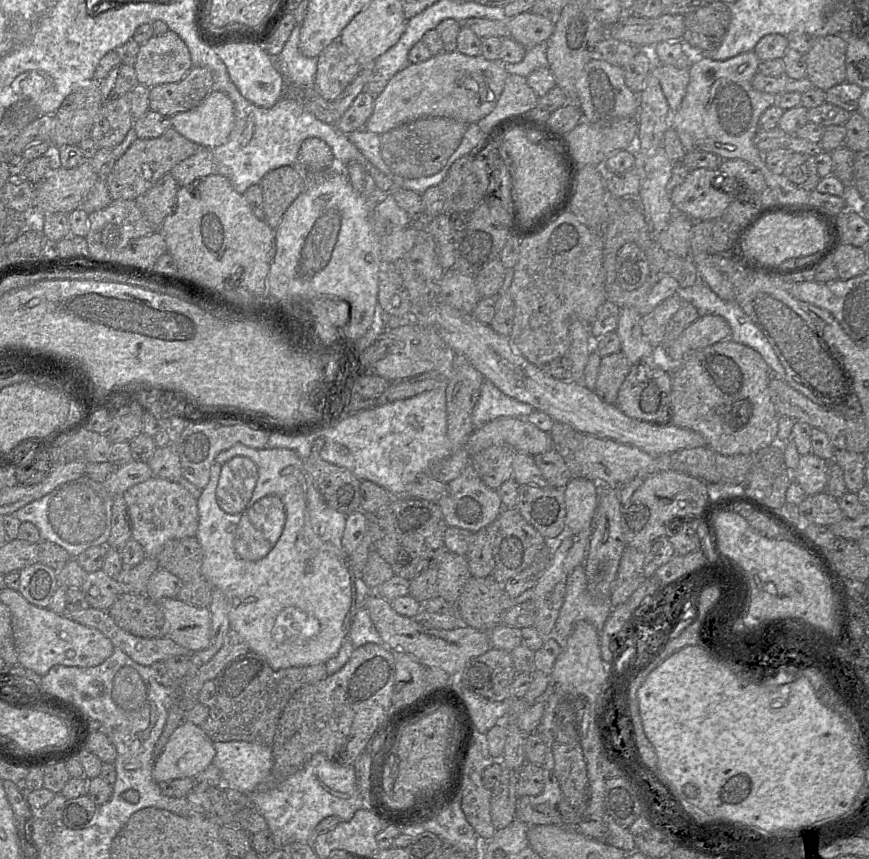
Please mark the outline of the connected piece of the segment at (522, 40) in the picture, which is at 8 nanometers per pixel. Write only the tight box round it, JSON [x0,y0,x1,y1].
[506,12,555,49]

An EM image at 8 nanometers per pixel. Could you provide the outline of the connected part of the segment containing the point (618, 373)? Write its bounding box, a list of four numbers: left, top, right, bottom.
[594,351,631,404]

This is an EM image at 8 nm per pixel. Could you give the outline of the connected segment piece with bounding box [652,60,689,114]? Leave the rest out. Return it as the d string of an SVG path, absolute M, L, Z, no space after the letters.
M654 60L652 72L660 81L672 114L678 110L686 94L689 84L688 68L677 68L673 65L657 63Z

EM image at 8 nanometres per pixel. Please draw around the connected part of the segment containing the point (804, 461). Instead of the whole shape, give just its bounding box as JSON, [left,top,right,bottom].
[793,453,828,496]

